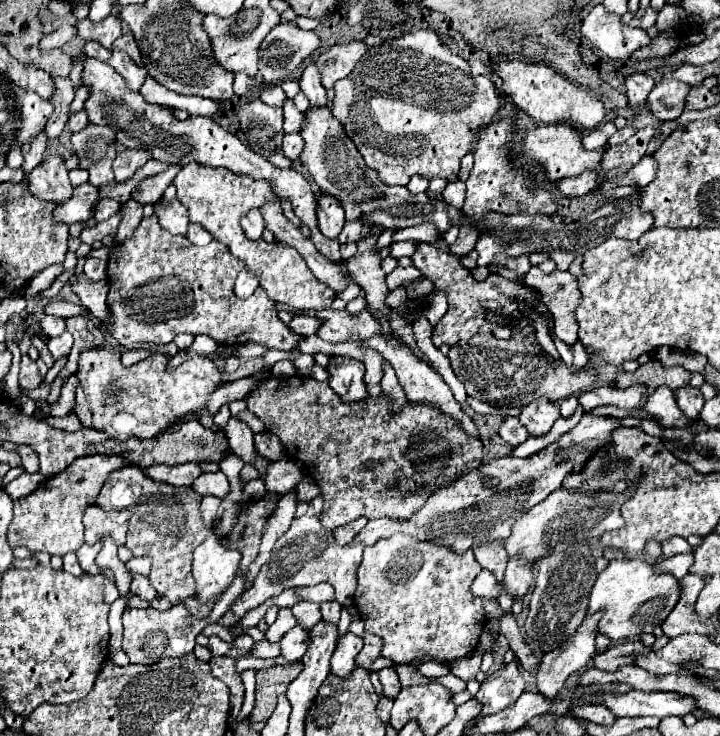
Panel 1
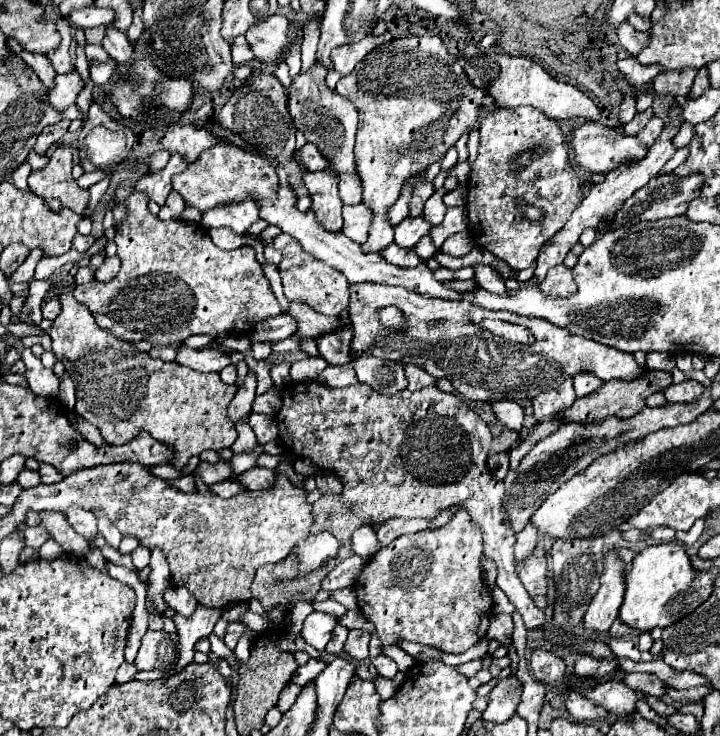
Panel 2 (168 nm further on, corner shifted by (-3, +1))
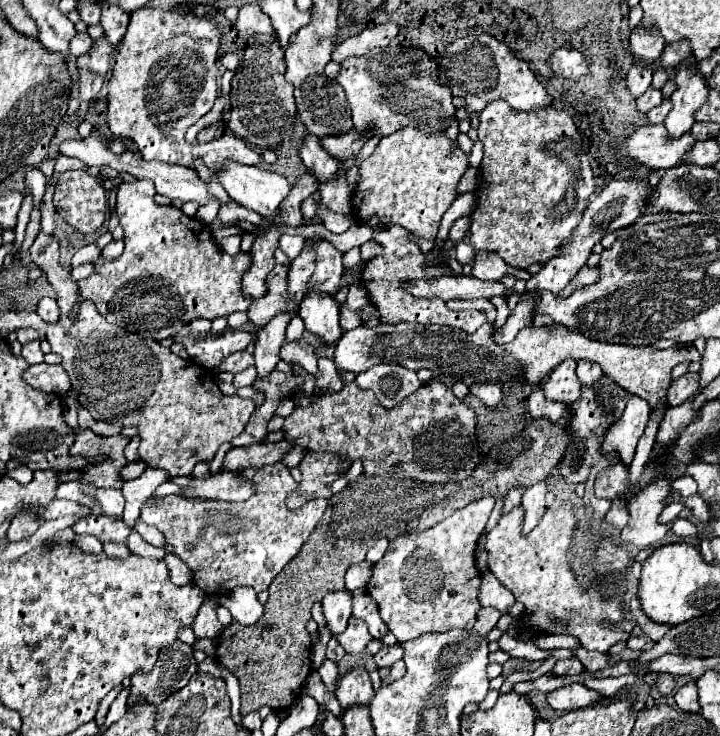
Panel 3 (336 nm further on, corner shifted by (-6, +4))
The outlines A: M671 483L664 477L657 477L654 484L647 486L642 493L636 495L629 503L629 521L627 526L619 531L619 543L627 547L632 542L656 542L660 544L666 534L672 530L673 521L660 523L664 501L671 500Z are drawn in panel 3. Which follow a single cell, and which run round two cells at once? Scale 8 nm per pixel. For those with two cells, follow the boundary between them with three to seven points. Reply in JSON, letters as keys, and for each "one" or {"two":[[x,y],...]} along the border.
{"A":"one"}

